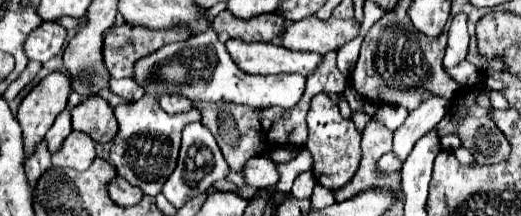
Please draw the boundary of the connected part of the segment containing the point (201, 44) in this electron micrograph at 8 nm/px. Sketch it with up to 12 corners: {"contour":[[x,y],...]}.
{"contour":[[210,28],[134,66],[158,98],[292,108],[302,74],[252,76]]}

